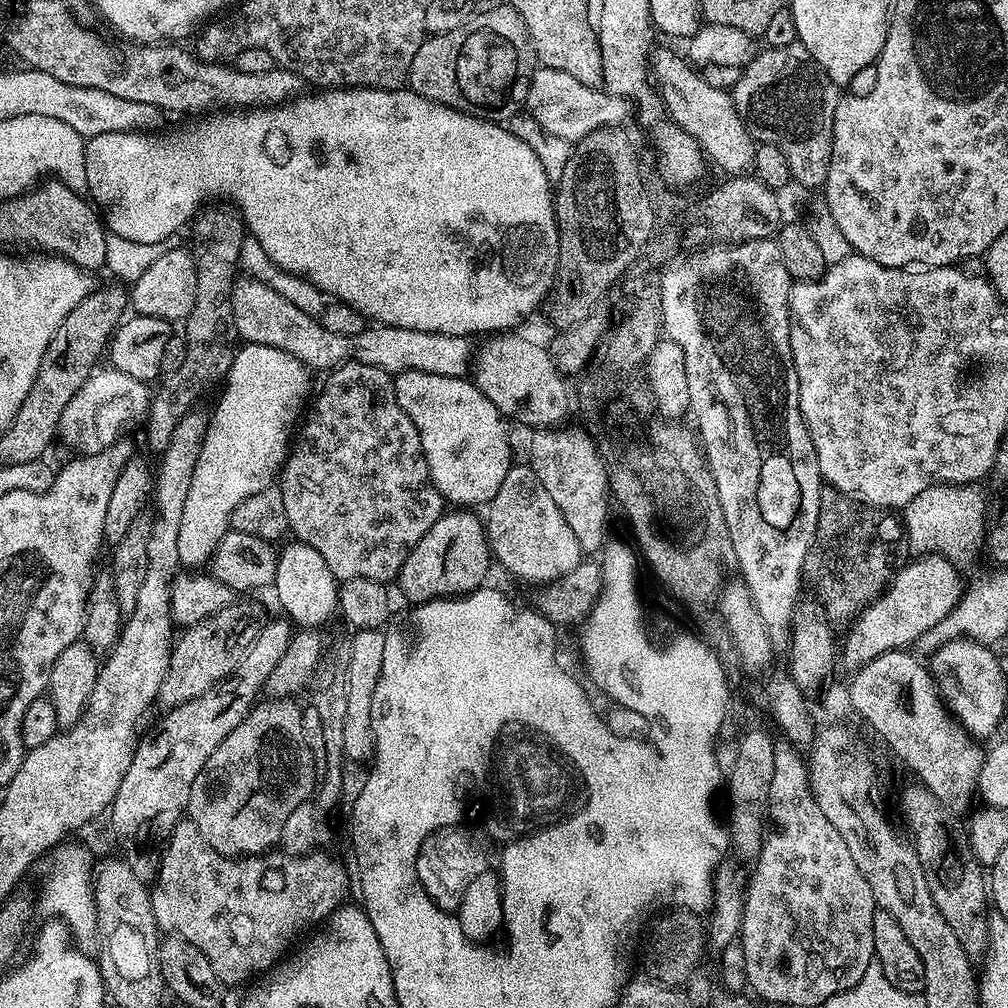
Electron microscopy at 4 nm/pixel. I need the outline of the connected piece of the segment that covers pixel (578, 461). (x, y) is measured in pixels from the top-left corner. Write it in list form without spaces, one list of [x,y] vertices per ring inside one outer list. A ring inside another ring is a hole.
[[[560,430],[533,431],[531,433],[532,441],[528,444],[529,458],[527,457],[527,459],[530,461],[530,466],[534,470],[538,482],[542,482],[542,486],[546,486],[546,494],[550,494],[550,498],[554,498],[554,506],[558,506],[558,510],[562,510],[562,518],[566,518],[566,526],[570,526],[574,538],[578,538],[581,553],[588,554],[588,552],[596,551],[599,553],[606,544],[604,535],[608,532],[607,510],[608,504],[610,505],[608,479],[604,464],[596,453],[596,443],[592,441],[592,437],[587,432],[583,430],[577,430],[577,432],[556,431]]]

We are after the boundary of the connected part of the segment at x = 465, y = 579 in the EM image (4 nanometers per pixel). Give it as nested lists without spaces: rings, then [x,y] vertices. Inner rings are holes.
[[[448,510],[443,516],[426,530],[426,534],[413,549],[410,550],[405,561],[402,562],[398,575],[398,583],[404,591],[404,596],[413,605],[426,604],[430,600],[442,600],[445,598],[455,598],[457,596],[467,596],[469,592],[475,592],[477,588],[485,583],[488,576],[488,560],[490,564],[490,549],[488,547],[488,534],[486,524],[483,519],[475,516],[472,510]]]

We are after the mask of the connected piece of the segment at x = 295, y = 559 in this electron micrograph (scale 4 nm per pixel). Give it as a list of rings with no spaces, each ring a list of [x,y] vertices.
[[[291,542],[279,549],[276,557],[276,600],[284,607],[283,615],[300,628],[320,628],[337,611],[338,579],[326,566],[325,559],[310,545]]]

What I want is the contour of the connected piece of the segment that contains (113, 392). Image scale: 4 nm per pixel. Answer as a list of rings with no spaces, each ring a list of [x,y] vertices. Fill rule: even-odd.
[[[111,366],[97,367],[62,412],[59,439],[77,448],[77,453],[98,454],[125,439],[129,435],[127,432],[147,417],[152,393],[153,389],[145,381],[130,378],[130,374],[122,374],[122,370]]]

